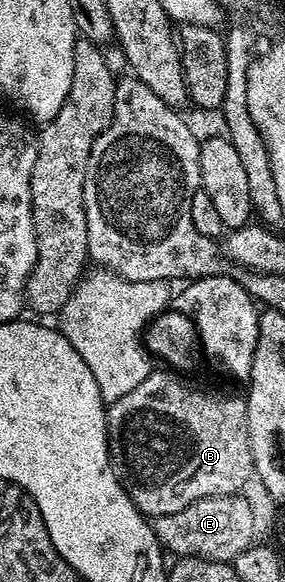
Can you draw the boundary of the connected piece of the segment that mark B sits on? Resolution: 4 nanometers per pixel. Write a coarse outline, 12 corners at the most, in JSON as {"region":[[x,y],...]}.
{"region":[[178,371],[106,405],[148,518],[252,479],[247,401]]}

